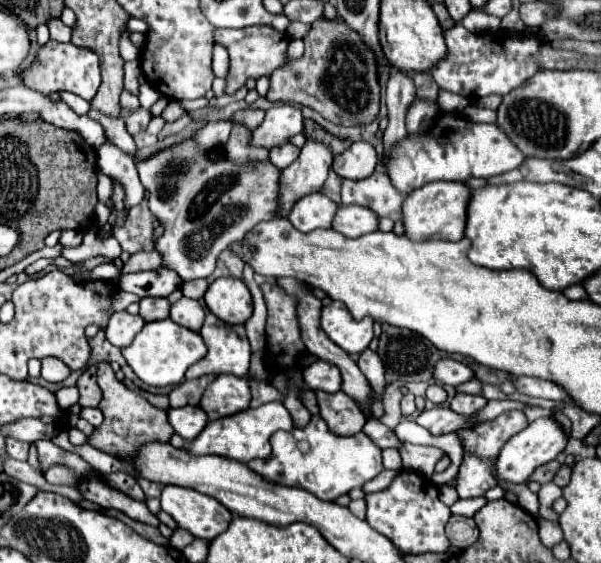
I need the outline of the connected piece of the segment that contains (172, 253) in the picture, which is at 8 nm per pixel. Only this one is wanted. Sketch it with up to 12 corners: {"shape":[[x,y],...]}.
{"shape":[[193,140],[137,164],[183,282],[277,210],[279,172]]}

